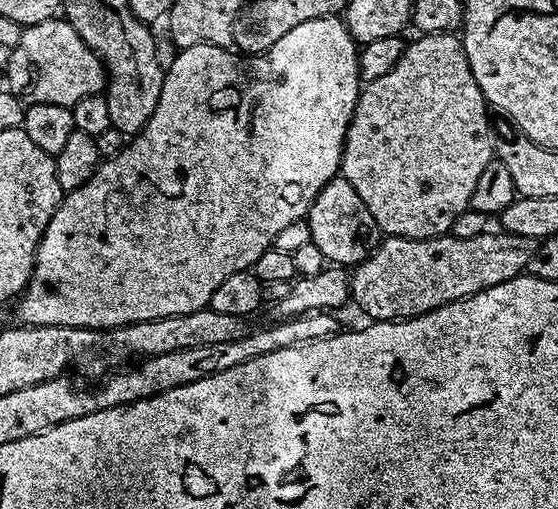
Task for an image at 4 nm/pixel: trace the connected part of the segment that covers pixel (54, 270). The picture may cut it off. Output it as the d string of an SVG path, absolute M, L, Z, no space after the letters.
M338 16L309 19L309 23L301 23L301 27L293 27L293 31L287 32L281 39L277 39L277 43L273 43L273 47L269 47L264 53L258 55L240 55L238 52L222 45L194 45L188 49L178 50L172 66L164 72L161 99L157 99L157 111L153 111L149 123L145 123L143 132L134 134L117 155L100 160L93 176L81 187L70 190L63 200L60 201L53 219L45 227L39 246L35 248L35 259L31 267L29 280L25 286L25 292L17 301L17 304L19 304L18 320L25 325L57 324L61 327L110 331L118 329L120 325L126 325L127 323L137 323L138 321L148 321L149 319L165 319L169 315L185 315L198 309L208 308L211 304L213 291L217 291L217 287L221 287L221 283L225 283L225 279L229 275L248 272L257 263L257 259L261 259L261 255L265 255L265 251L278 242L275 240L278 239L279 233L285 232L290 225L295 225L298 221L300 224L306 218L313 199L317 199L321 187L325 187L325 183L329 183L340 172L343 164L343 144L347 138L347 128L351 122L351 116L355 110L355 104L360 92L361 82L359 80L359 49L357 48L357 42L351 38L347 25Z

